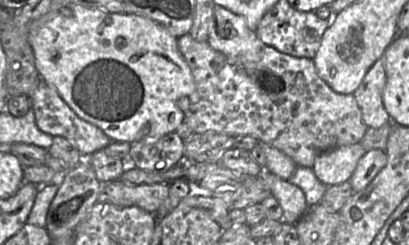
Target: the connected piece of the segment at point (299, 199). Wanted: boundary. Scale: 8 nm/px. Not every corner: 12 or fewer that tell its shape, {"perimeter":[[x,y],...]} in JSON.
{"perimeter":[[267,170],[261,177],[283,210],[297,223],[309,207],[302,189]]}

